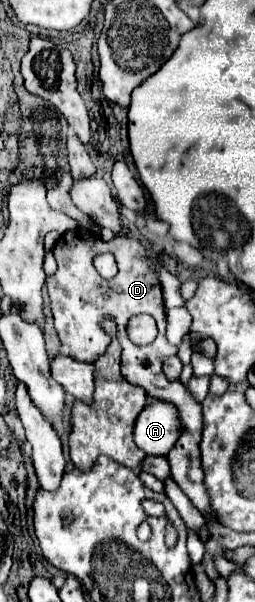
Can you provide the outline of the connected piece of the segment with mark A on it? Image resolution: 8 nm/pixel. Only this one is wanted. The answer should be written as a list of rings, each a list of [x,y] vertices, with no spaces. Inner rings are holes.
[[[151,402],[135,420],[133,442],[147,456],[165,456],[179,438],[179,418],[169,402]]]

